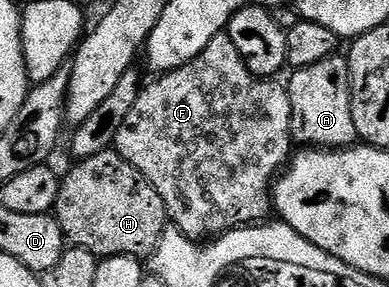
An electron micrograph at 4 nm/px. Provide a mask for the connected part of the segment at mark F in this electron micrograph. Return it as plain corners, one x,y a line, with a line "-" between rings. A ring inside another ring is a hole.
224,32
215,35
215,39
211,39
211,43
207,43
207,47
203,47
203,51
198,57
191,59
191,63
170,73
160,74
150,85
148,82
142,88
139,99
135,99
135,107
131,107
127,119
123,119
123,127
119,127
115,152
123,159
127,159
127,163
131,163
131,167
135,167
135,171
139,171
139,175
143,175
143,179
147,179
147,183
151,183
151,187
159,191
159,199
163,199
168,220
186,237
201,239
204,233
220,235
226,233
228,229
244,229
246,225
256,225
270,220
274,212
273,186
282,170
290,164
291,154
295,149
291,131
289,90
279,82
277,79
253,76
251,70
243,63
239,51
235,51
235,43
231,43
228,32

